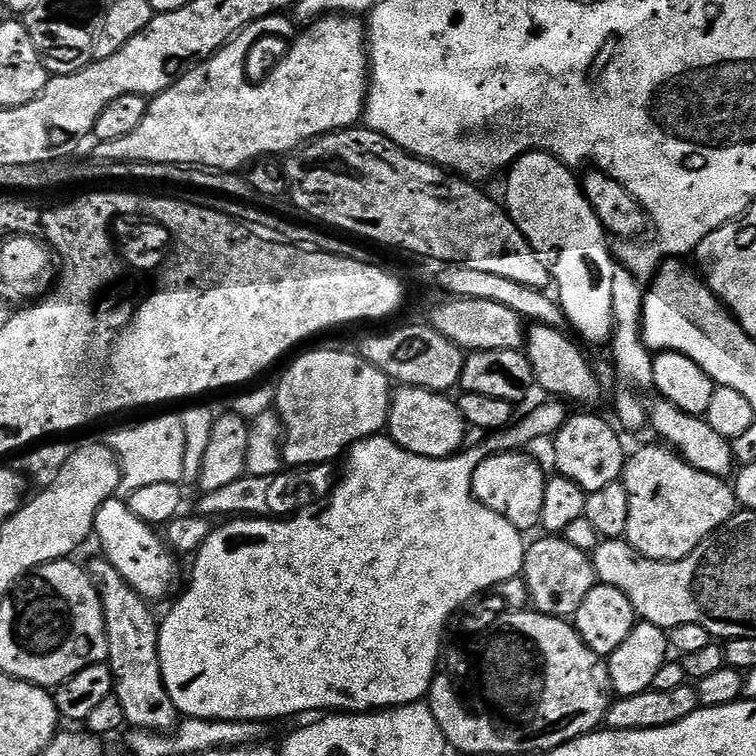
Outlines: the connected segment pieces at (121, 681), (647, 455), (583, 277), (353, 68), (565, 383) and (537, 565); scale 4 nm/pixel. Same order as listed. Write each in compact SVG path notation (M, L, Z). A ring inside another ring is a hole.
M97 558L86 564L88 577L98 590L98 598L104 607L104 621L108 635L108 659L106 661L112 670L114 678L114 694L122 702L122 714L132 728L148 728L152 732L171 733L178 723L178 713L170 694L166 690L166 682L162 678L160 665L160 625L158 616L152 613L153 605L143 600L133 588L128 585L126 578L114 570L109 560Z
M667 446L640 448L624 461L623 481L630 494L626 539L638 554L651 560L674 562L686 558L714 530L736 515L733 485L727 479L694 470Z
M527 152L507 169L508 185L504 188L504 200L508 217L522 230L522 234L534 246L534 250L546 262L552 282L558 286L557 301L564 312L565 321L590 344L607 345L612 338L614 302L612 296L614 272L617 261L612 261L612 248L608 245L609 233L594 214L590 202L584 197L581 181L574 177L573 169L567 168L551 152Z
M273 14L264 20L256 20L233 36L224 47L219 48L213 56L208 59L199 61L192 65L180 79L175 80L166 91L159 92L157 96L151 97L150 103L145 110L145 116L142 122L138 122L138 127L132 130L130 134L124 135L122 138L97 141L94 146L93 159L95 161L110 161L112 163L118 161L138 161L150 162L151 164L179 164L181 166L195 166L201 170L219 170L224 174L232 174L237 170L243 169L245 166L251 165L253 162L261 158L279 157L279 152L283 154L291 154L297 148L308 143L309 140L316 139L317 136L324 136L327 132L340 132L343 128L350 128L361 123L364 115L364 101L368 98L368 77L370 75L370 61L368 58L368 50L366 47L366 28L357 17L345 16L337 14L334 16L322 16L319 20L311 21L307 25L308 28L292 45L288 48L288 53L281 58L276 64L276 69L265 78L261 84L251 84L248 76L244 73L244 63L248 60L248 51L259 42L263 36L284 36L291 30L293 21L284 14Z
M533 323L526 332L526 355L534 370L535 387L549 392L548 396L561 401L577 400L580 406L588 406L600 396L600 380L588 365L584 352L567 336L567 331Z
M544 534L541 537L524 549L522 578L526 582L529 605L547 616L575 617L578 606L582 606L590 590L594 590L598 583L592 557L578 550L578 546L570 546L563 535Z

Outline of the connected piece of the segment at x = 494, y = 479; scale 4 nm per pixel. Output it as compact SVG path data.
M523 451L502 452L476 464L472 470L472 492L482 506L506 518L506 522L522 534L528 534L531 528L540 528L542 498L546 495L546 472L540 469L538 461L524 455L528 454Z

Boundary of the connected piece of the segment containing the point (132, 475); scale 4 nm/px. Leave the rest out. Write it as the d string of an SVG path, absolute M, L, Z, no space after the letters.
M179 415L156 416L153 420L144 420L133 428L120 428L110 439L110 447L120 459L120 490L119 495L127 498L134 490L142 486L154 486L158 482L171 484L184 480L184 459L186 458L186 434L182 434L182 422Z

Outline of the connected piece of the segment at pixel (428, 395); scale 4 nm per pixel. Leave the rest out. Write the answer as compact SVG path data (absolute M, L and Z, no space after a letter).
M400 386L393 391L392 404L389 406L387 435L394 443L402 446L410 454L418 454L435 460L445 460L447 456L457 455L464 444L464 435L470 432L465 424L460 405L451 395L431 392L425 388Z

